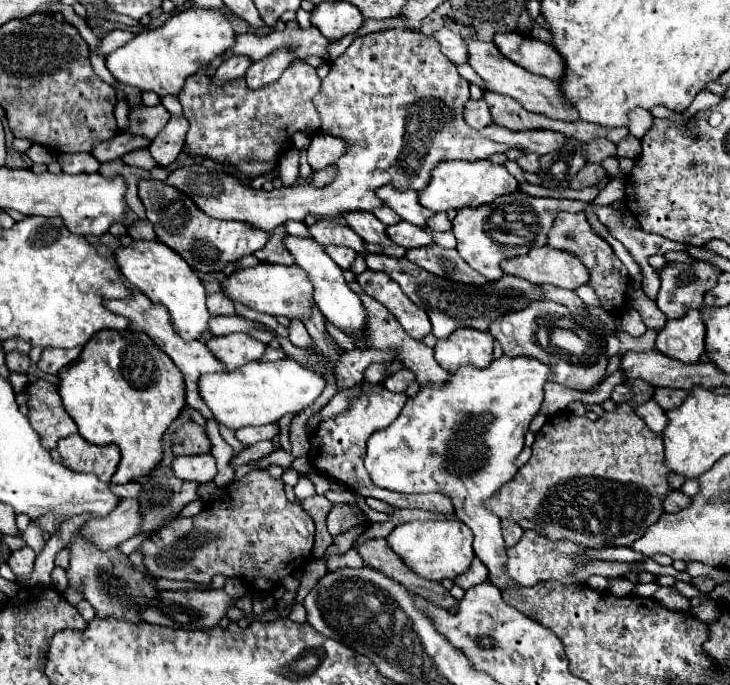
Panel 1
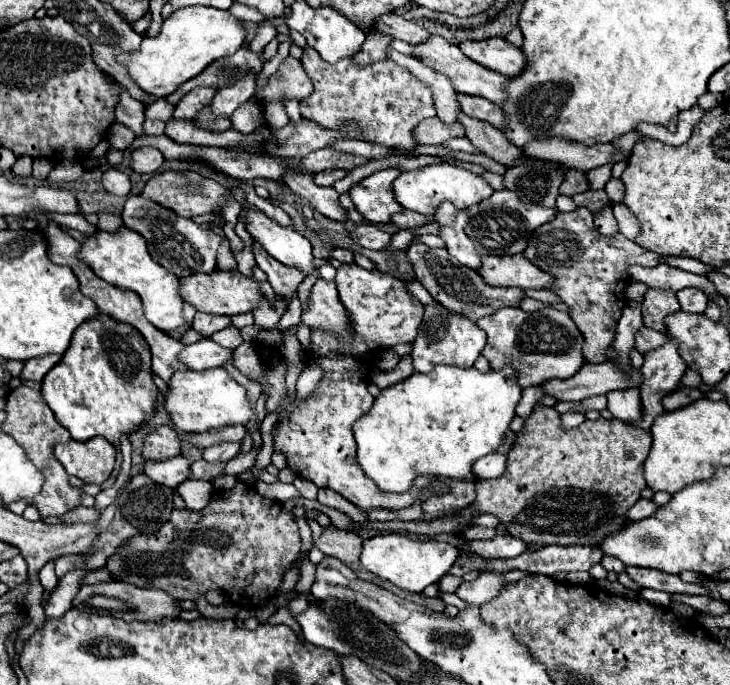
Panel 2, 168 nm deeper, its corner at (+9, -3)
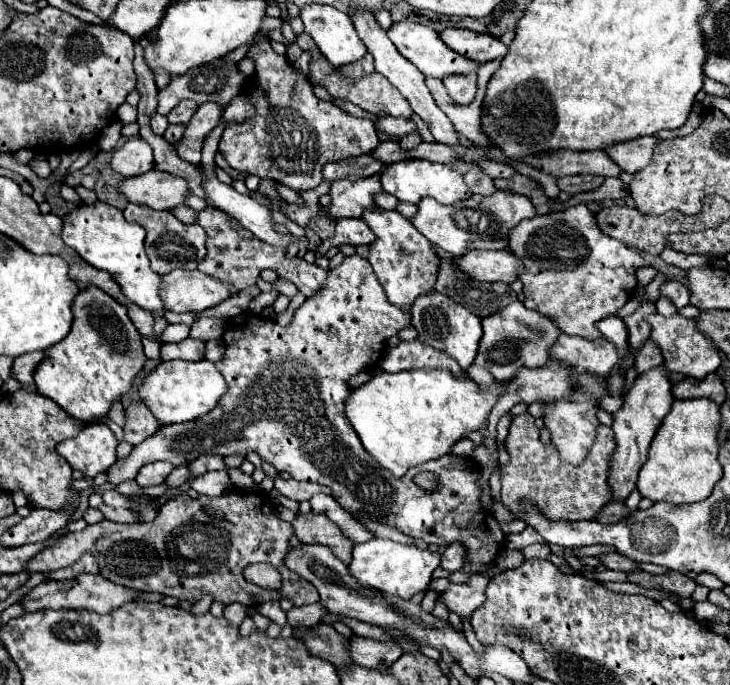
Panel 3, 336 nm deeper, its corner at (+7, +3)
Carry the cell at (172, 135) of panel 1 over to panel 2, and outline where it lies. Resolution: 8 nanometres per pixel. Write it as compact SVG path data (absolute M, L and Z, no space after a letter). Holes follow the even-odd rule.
M139 148L131 154L131 168L141 174L151 174L157 172L159 166L163 164L163 154L155 148Z

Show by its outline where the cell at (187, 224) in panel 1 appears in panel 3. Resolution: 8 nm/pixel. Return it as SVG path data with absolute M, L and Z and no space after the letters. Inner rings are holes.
M127 204L123 214L129 222L141 224L145 228L147 232L145 252L147 252L147 258L151 260L151 268L157 274L167 274L169 270L175 270L175 268L195 270L197 264L205 258L205 234L203 234L205 230L201 230L201 226L183 224L171 212L157 212L157 210L149 210L147 206L137 206L137 204Z

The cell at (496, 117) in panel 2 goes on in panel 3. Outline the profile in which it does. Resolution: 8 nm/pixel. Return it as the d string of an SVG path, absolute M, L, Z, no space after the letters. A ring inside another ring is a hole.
M451 74L443 80L449 96L457 104L469 104L477 92L477 74Z

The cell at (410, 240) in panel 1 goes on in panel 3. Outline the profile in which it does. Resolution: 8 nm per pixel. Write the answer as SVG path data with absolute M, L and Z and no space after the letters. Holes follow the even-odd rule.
M341 218L335 224L335 236L321 243L316 257L325 256L330 248L341 244L359 246L359 244L371 244L371 242L373 242L373 232L361 218Z

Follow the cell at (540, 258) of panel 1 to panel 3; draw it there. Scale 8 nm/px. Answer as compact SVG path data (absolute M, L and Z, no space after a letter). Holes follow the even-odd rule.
M471 250L455 260L457 268L477 282L505 282L517 280L521 262L507 250Z

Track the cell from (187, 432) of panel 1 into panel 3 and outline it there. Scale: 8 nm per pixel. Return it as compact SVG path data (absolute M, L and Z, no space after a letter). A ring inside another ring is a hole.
M129 402L125 406L125 424L123 424L123 440L129 444L139 444L145 438L149 438L153 432L157 432L161 424L153 418L153 414L149 414L149 410L145 410L143 402Z

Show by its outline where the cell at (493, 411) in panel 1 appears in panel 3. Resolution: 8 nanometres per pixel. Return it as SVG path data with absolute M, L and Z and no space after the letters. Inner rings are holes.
M423 368L423 370L403 370L395 374L381 372L371 380L367 380L363 386L351 390L351 394L345 400L345 416L353 426L353 430L359 434L359 440L363 442L365 450L373 458L377 458L381 466L385 466L399 478L413 466L449 454L451 446L459 438L467 436L467 432L479 430L481 424L487 420L487 414L491 412L499 394L501 386L497 382L493 382L485 392L481 392L473 380L453 378L449 376L449 370Z

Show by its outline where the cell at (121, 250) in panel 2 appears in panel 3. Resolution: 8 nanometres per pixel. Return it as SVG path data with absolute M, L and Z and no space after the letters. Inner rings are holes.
M79 204L73 212L63 218L63 232L61 238L67 246L75 248L79 256L97 270L105 270L111 278L119 284L121 292L127 300L141 306L149 312L163 312L159 298L159 276L151 270L149 258L143 248L145 230L139 224L129 224L123 218L123 212L105 204Z

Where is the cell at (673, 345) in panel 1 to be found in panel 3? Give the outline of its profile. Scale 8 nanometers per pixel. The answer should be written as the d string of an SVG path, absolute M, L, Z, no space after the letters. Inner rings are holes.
M657 366L641 376L637 376L633 388L629 394L625 394L625 404L621 410L613 414L613 432L615 432L615 450L611 456L609 464L609 488L611 496L617 502L625 502L627 496L635 490L637 484L637 474L641 466L647 460L647 452L651 446L651 440L661 426L663 418L669 414L671 404L673 404L673 394L671 394L671 382L667 378L669 370L665 366Z

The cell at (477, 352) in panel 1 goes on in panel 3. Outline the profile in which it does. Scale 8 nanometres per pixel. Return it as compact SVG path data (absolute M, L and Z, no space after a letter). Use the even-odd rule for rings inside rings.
M433 292L433 294L423 294L421 298L417 298L411 310L411 326L419 332L421 342L433 346L435 350L447 352L451 358L459 362L463 370L467 370L473 364L481 334L483 334L481 320L469 310L465 310L461 304L453 302L449 296L441 292Z

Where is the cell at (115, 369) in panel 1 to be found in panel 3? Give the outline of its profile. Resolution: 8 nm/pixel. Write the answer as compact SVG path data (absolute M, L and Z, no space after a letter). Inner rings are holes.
M87 286L73 300L71 332L61 342L45 350L45 358L41 360L41 364L37 364L37 370L33 372L33 380L37 384L37 390L53 398L67 414L73 414L81 422L93 422L97 418L107 416L111 404L115 400L121 400L121 394L129 390L133 378L139 374L143 364L145 364L145 354L143 354L141 334L129 320L127 308L115 302L113 298L109 298L109 294L101 292L97 286Z

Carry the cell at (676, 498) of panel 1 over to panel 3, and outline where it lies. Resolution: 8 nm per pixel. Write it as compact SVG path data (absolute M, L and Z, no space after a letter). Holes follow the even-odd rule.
M609 502L609 504L595 516L595 520L601 522L601 524L615 524L615 522L623 520L625 514L627 514L625 504L621 504L621 502Z

